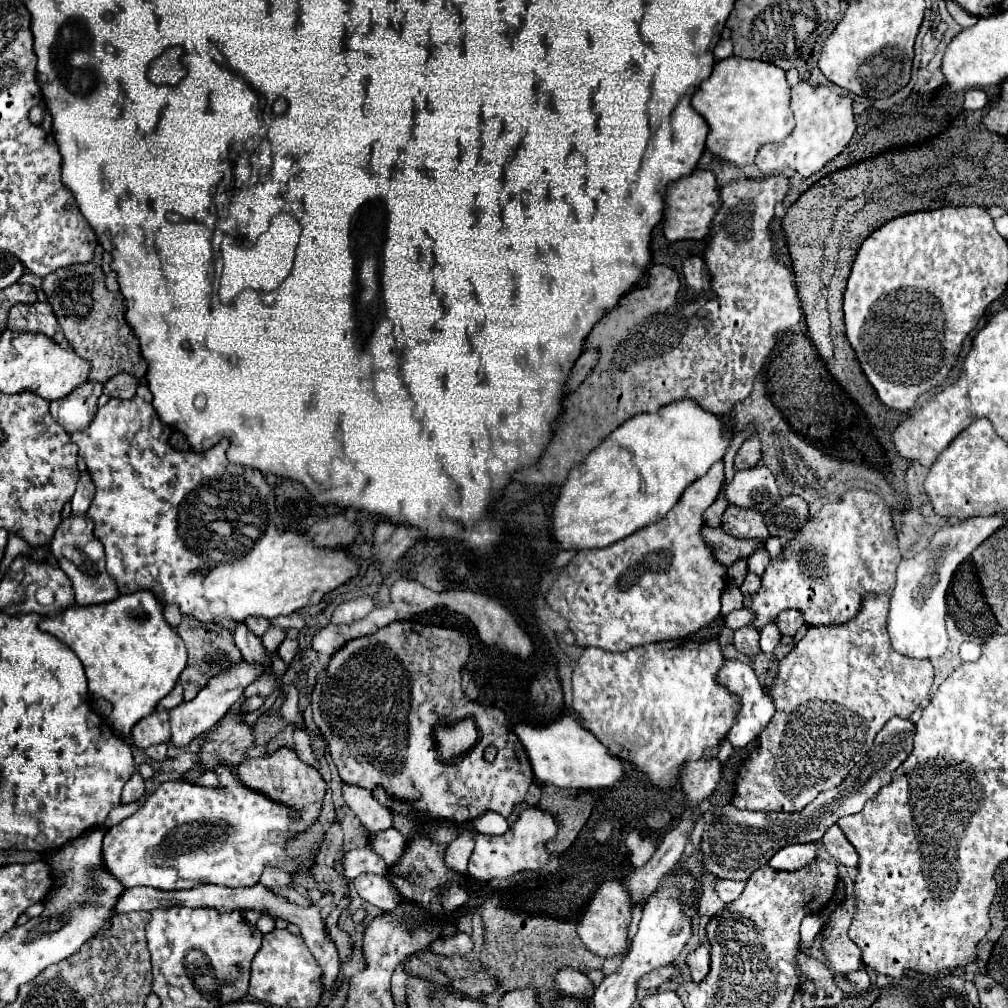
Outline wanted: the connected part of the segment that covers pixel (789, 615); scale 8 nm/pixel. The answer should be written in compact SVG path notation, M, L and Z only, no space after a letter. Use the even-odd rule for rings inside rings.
M788 609L788 611L782 611L778 617L776 617L776 623L778 623L778 627L780 627L780 633L782 635L790 635L790 637L794 637L796 633L798 633L798 629L802 629L806 623L804 623L804 617L802 617L802 613L800 611L792 611L792 609Z

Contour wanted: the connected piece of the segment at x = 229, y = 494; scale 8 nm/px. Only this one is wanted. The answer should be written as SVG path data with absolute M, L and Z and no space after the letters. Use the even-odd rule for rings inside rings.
M146 383L138 385L134 399L128 399L128 401L110 399L104 407L98 409L96 417L92 419L92 423L86 429L72 433L72 441L78 445L78 453L80 453L80 457L84 457L92 483L96 485L96 495L94 495L86 515L94 521L94 535L104 545L104 551L106 551L106 569L108 569L110 577L116 581L118 591L122 595L128 595L138 589L148 589L156 595L160 605L176 605L182 615L192 615L194 619L198 619L202 623L220 623L220 621L240 623L240 621L246 621L248 617L274 619L278 615L290 615L296 609L302 609L310 603L318 603L324 593L340 587L344 581L348 581L352 575L356 575L356 563L352 563L342 549L318 549L312 543L308 543L308 539L304 535L298 535L294 529L287 528L277 509L275 516L274 513L270 513L270 501L275 500L275 497L272 495L268 483L264 481L260 471L228 463L226 449L230 443L226 439L222 439L218 445L208 449L212 453L192 453L192 451L174 451L168 445L168 437L170 437L170 427L158 419L154 407L152 407L152 393ZM252 529L264 529L262 537L254 545L252 545Z

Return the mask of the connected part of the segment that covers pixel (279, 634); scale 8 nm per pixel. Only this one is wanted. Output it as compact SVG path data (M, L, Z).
M270 627L268 629L268 633L262 637L262 643L264 643L264 647L266 647L266 651L272 655L276 649L278 649L278 645L284 641L284 629L278 629L278 627Z

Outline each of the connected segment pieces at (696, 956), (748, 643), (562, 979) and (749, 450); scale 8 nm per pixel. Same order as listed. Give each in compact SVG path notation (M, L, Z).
M700 945L696 951L692 951L688 955L688 967L690 967L690 973L692 973L692 981L698 983L702 981L706 975L708 975L708 969L710 969L710 949Z
M748 625L736 631L734 635L734 647L746 655L756 655L760 653L760 633L756 627Z
M562 969L558 975L556 975L556 983L558 987L566 993L566 995L572 995L572 997L582 997L582 999L592 999L594 997L594 989L596 985L580 971L574 971L574 969Z
M754 435L742 443L738 455L734 457L734 463L736 469L748 469L760 465L760 461L762 461L762 441L758 435Z

